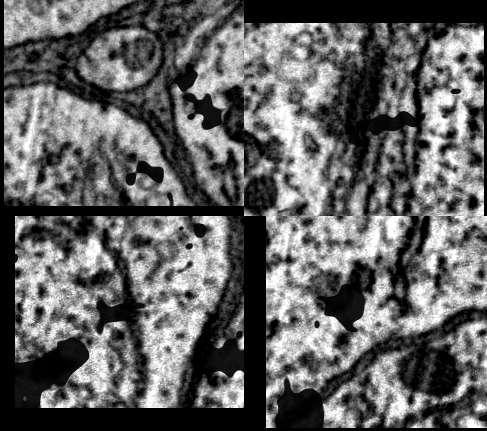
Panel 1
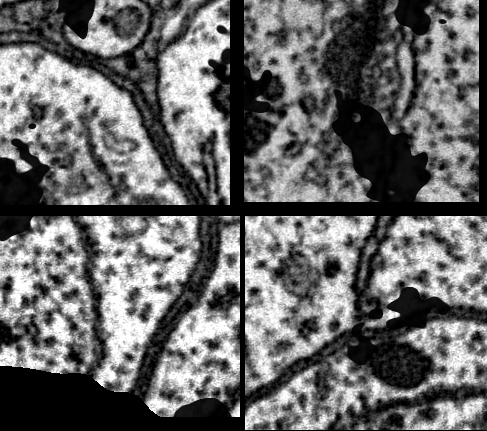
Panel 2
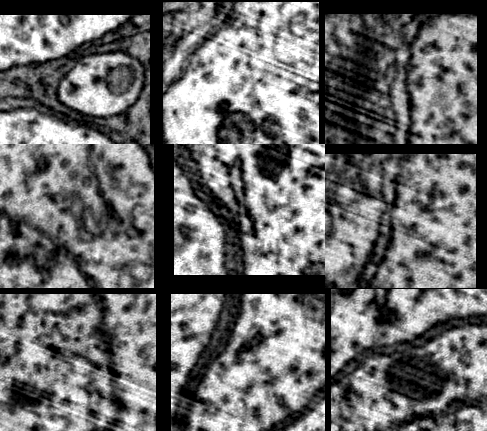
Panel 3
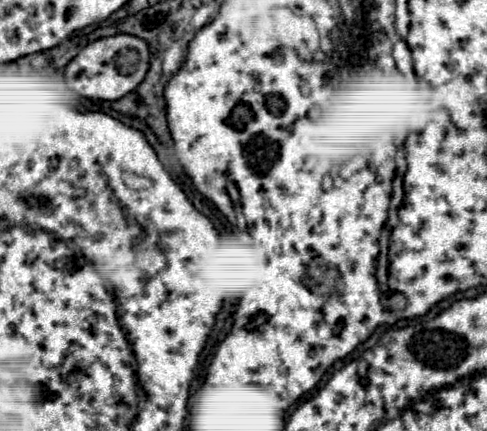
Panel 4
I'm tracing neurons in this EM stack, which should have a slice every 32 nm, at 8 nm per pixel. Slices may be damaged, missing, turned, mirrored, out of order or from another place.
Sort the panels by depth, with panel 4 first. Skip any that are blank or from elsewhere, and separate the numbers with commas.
4, 2, 3, 1

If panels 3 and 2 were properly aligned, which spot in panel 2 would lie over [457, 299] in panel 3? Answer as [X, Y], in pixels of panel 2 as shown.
[441, 288]

